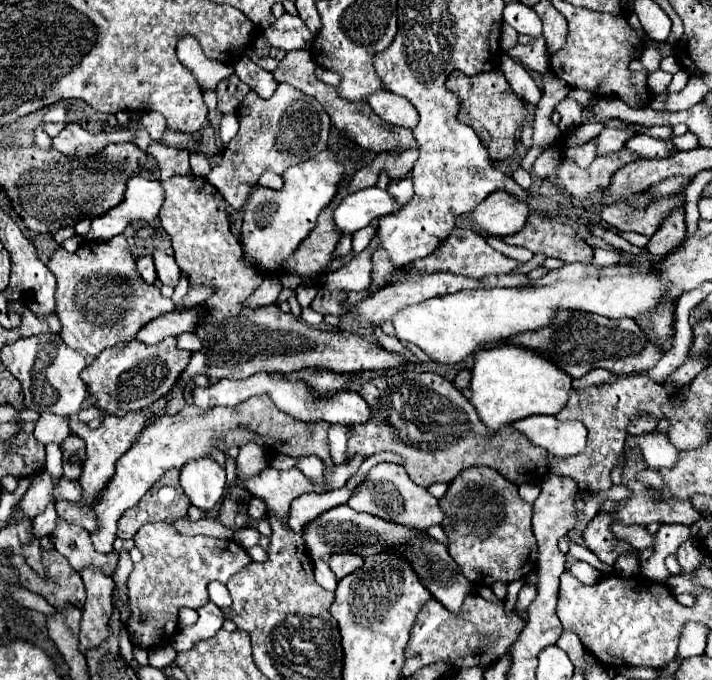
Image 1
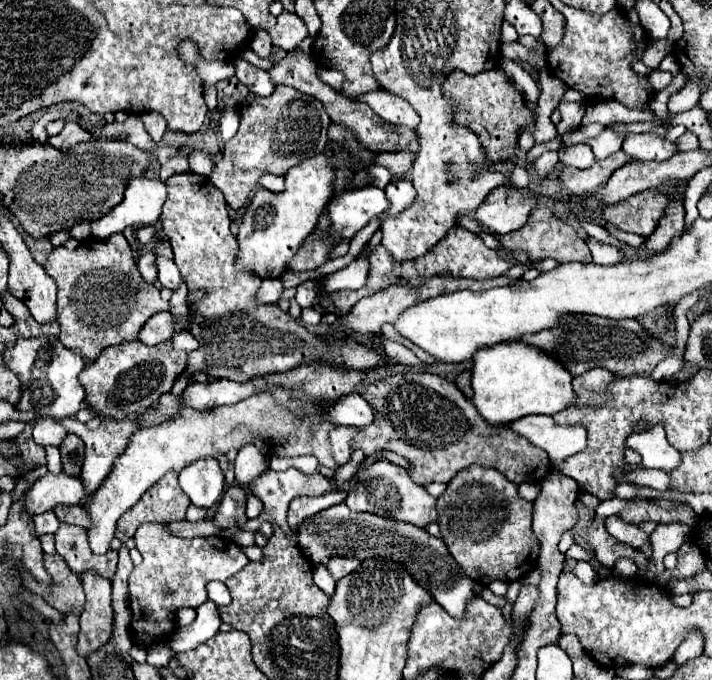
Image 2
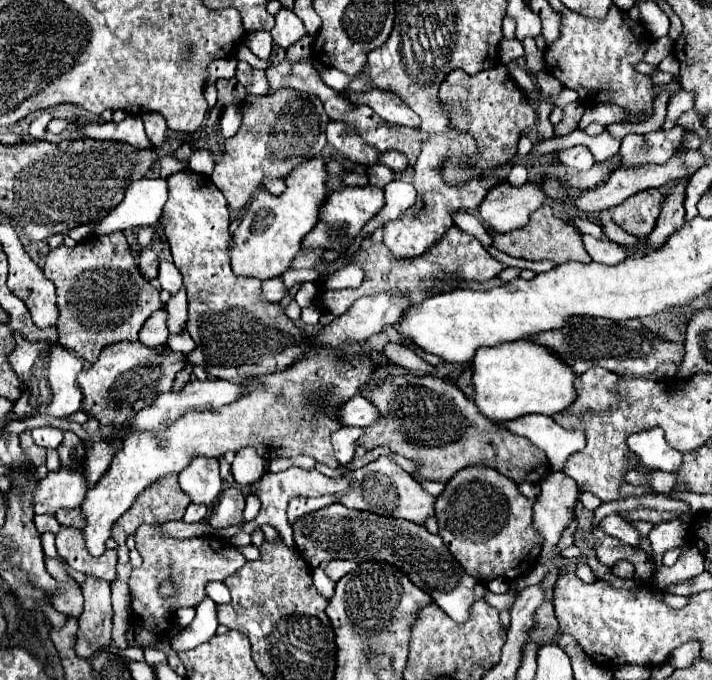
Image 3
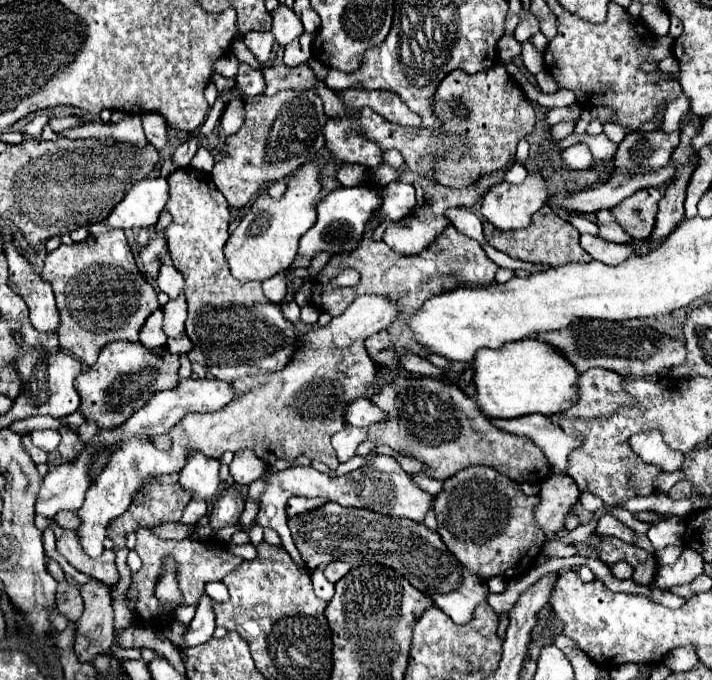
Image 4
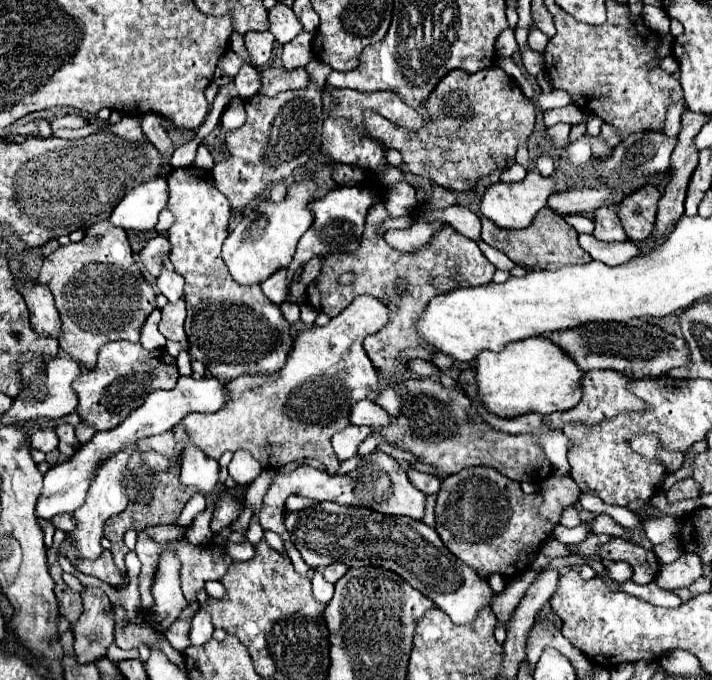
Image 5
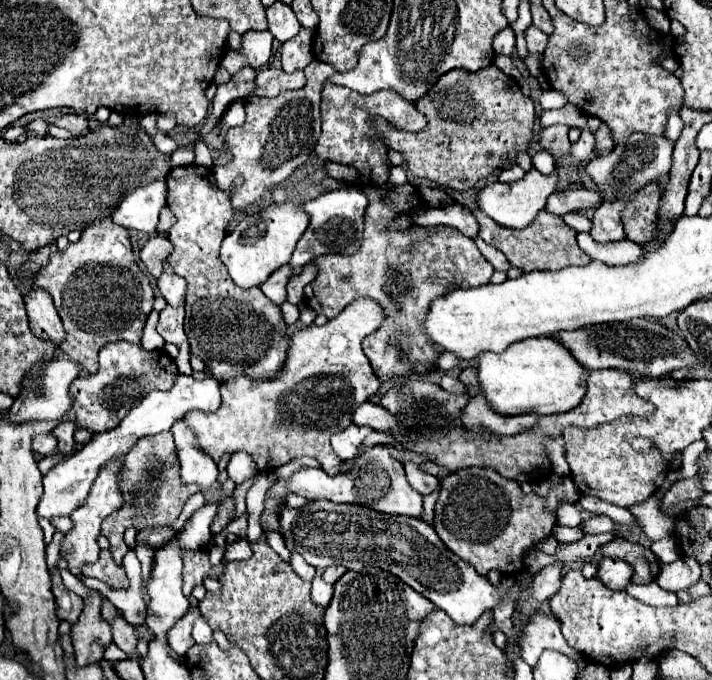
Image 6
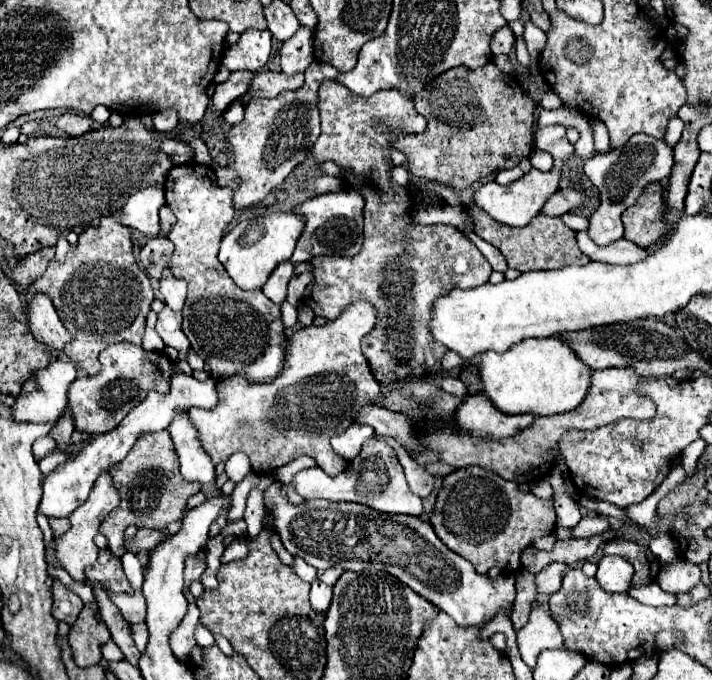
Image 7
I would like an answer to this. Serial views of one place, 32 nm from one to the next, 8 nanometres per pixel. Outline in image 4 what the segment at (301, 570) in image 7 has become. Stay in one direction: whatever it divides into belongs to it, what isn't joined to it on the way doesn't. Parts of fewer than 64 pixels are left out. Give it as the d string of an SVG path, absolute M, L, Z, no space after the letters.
M382 454L368 460L358 470L354 470L346 476L336 476L336 478L330 478L330 476L314 470L312 466L294 466L294 468L288 468L284 472L274 472L268 478L266 492L262 494L262 504L260 504L260 512L256 516L256 522L260 522L260 526L264 526L264 528L276 530L282 538L282 546L286 548L286 552L308 574L310 574L310 570L302 562L300 552L296 550L296 546L292 542L290 530L286 528L286 502L288 502L290 496L326 498L326 500L338 502L340 506L370 508L370 510L386 514L386 516L404 516L404 518L410 518L410 520L416 520L416 522L422 522L422 518L428 512L430 502L432 502L432 496L426 494L424 490L420 490L392 456L382 456Z

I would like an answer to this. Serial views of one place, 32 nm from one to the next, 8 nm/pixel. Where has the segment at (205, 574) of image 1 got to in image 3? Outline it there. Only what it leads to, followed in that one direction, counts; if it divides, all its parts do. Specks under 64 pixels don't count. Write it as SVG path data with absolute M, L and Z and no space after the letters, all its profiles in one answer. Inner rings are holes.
M140 526L136 530L136 550L142 556L142 566L138 570L132 570L130 576L130 592L132 592L132 610L134 610L134 618L136 624L164 634L166 630L170 630L172 624L172 614L176 608L180 606L198 606L202 602L202 598L206 596L204 586L212 580L224 580L226 576L230 576L232 572L240 570L242 564L246 562L246 558L236 550L234 558L226 558L224 550L218 542L214 542L212 538L190 538L190 540L172 540L166 536L160 536L158 526ZM172 578L172 582L176 584L178 590L178 598L176 600L162 600L158 596L158 584L162 584L164 580Z

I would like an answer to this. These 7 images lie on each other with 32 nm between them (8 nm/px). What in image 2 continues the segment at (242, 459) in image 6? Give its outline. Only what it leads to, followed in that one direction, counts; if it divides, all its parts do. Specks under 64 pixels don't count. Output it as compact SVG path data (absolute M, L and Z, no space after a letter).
M248 444L238 452L238 456L234 460L236 482L248 484L248 482L256 480L260 476L260 472L264 472L266 468L268 468L268 460L262 454L258 454L258 448Z

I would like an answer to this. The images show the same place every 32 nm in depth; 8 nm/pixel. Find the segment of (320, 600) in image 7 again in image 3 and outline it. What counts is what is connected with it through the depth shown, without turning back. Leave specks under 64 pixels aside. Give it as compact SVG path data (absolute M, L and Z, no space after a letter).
M314 568L312 570L312 578L316 584L316 590L320 596L324 596L326 600L330 600L334 596L334 582L328 582L328 576L322 568Z

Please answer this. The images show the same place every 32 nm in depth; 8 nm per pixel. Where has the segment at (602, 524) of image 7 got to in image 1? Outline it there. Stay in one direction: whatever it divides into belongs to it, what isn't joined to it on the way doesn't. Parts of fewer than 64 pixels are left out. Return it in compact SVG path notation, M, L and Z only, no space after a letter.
M614 520L614 522L610 522L610 530L618 540L628 542L634 550L652 548L652 534L648 530L644 530L642 526L626 526L626 524Z

